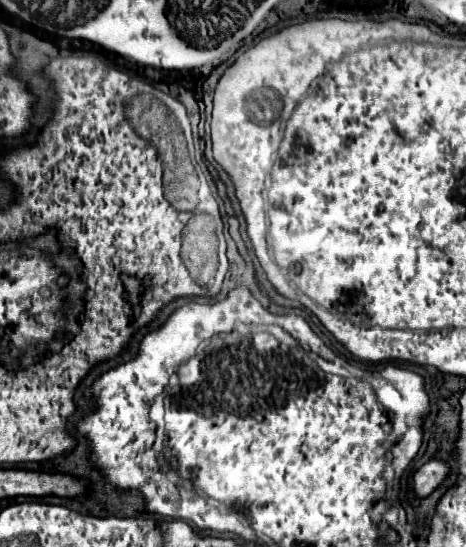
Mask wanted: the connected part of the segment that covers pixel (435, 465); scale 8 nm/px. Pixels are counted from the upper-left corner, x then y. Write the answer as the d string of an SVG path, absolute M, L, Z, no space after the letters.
M430 460L414 474L414 494L418 498L426 498L434 488L442 484L448 474L448 464L442 460Z

